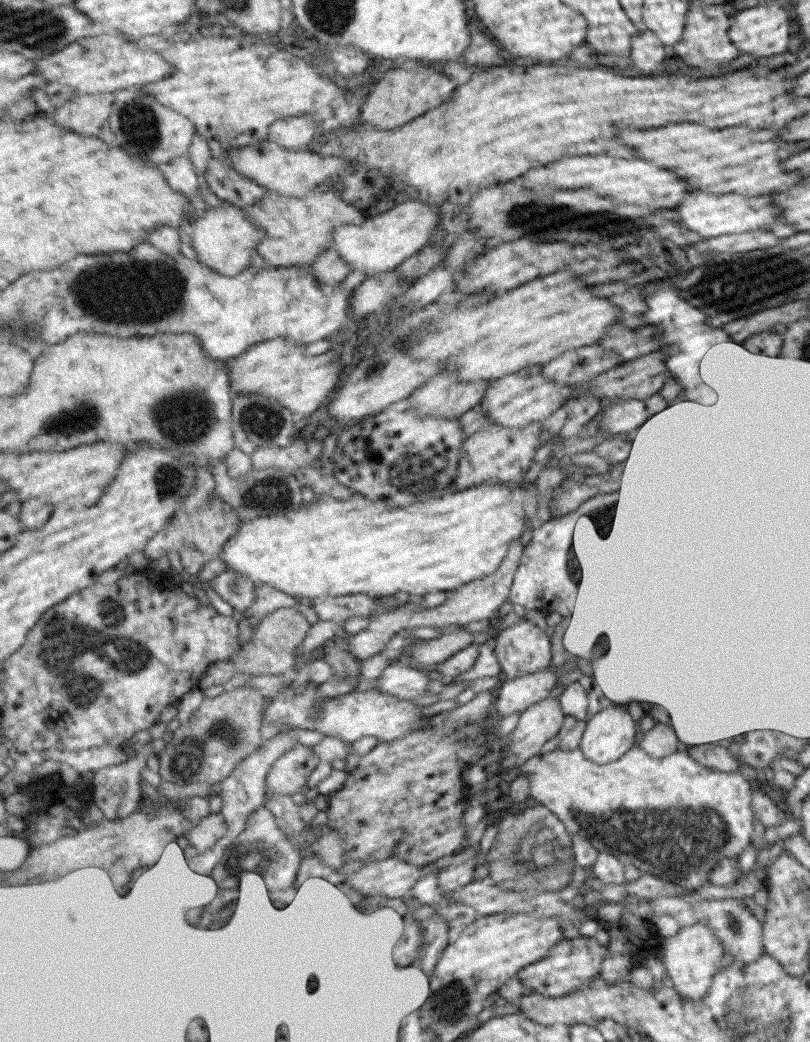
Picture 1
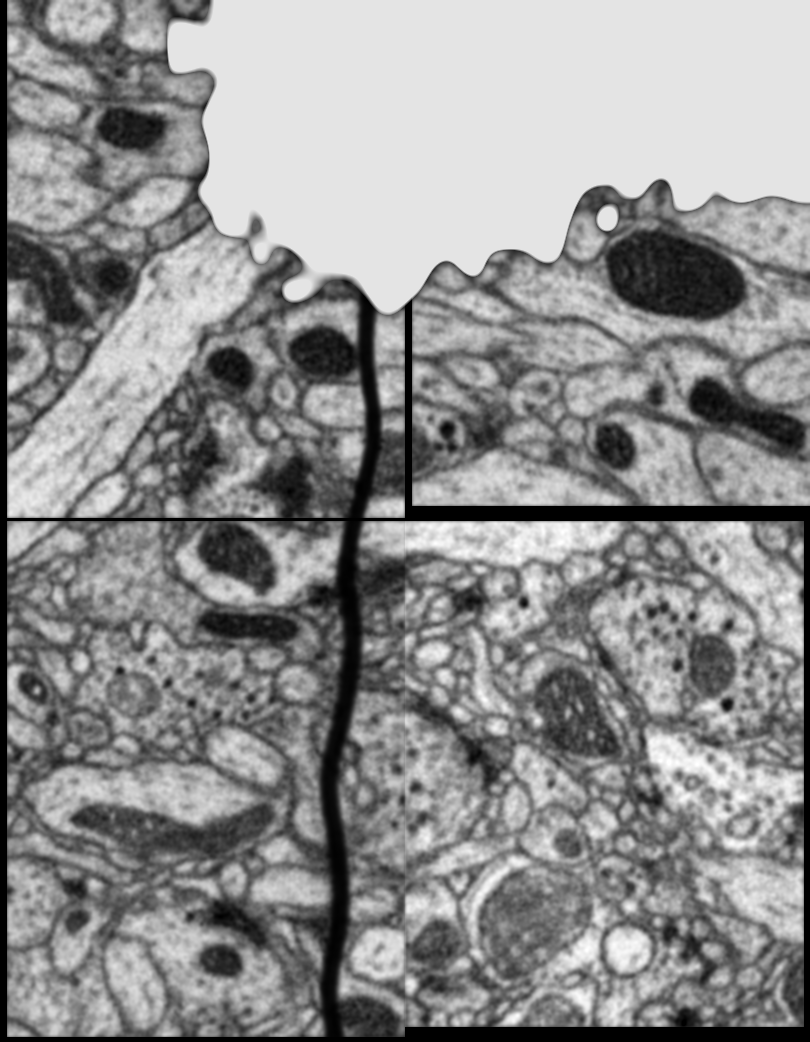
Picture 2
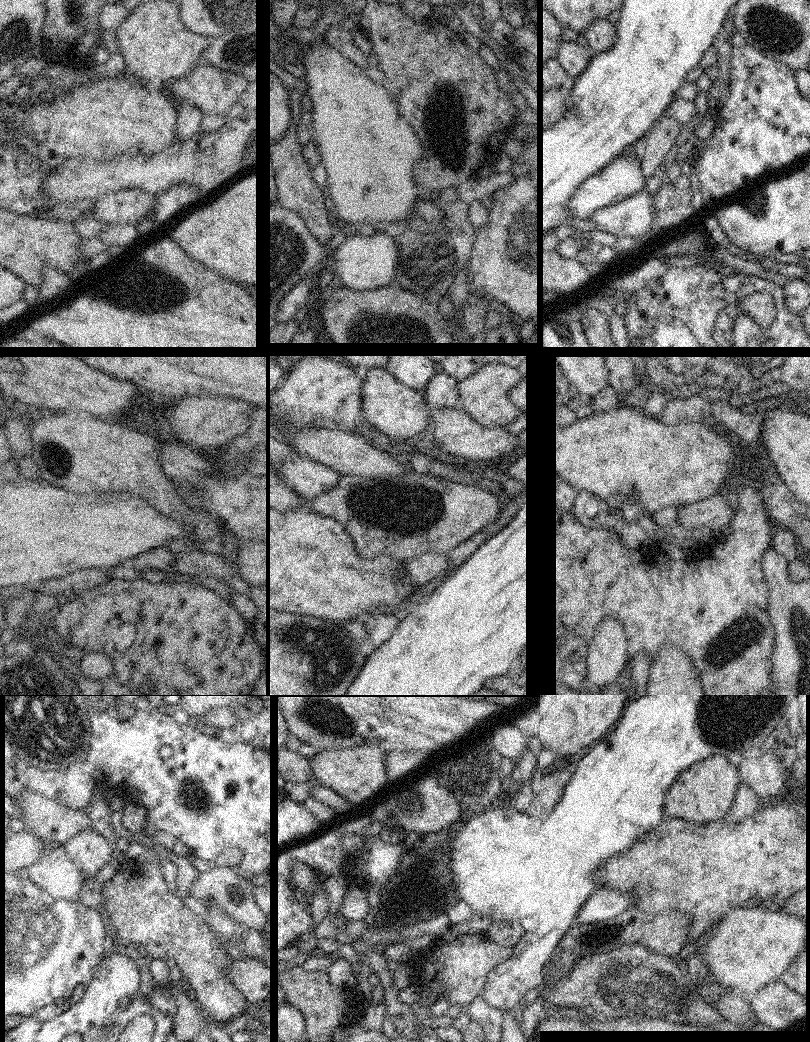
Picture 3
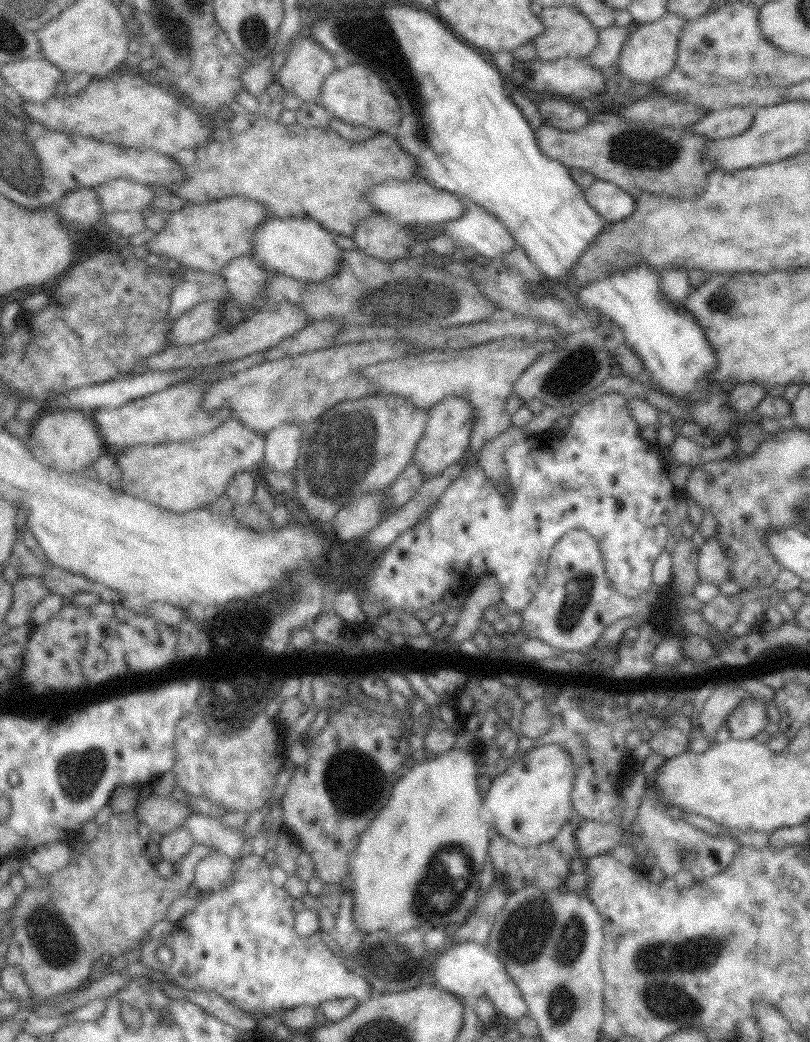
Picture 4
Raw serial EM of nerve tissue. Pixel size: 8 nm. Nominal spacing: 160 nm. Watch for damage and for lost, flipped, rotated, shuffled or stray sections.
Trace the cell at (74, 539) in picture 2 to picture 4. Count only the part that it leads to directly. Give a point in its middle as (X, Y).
(713, 566)

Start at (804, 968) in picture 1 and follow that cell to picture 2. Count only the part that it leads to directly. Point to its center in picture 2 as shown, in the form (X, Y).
(16, 899)

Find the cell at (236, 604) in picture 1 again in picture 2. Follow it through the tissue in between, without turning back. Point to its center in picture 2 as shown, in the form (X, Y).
(580, 573)

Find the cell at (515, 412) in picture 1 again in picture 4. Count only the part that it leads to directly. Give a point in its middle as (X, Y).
(447, 438)

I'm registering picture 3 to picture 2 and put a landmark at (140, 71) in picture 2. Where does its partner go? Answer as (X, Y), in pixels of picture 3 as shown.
(367, 444)

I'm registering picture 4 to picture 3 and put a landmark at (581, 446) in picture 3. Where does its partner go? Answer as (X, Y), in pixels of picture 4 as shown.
(772, 781)

